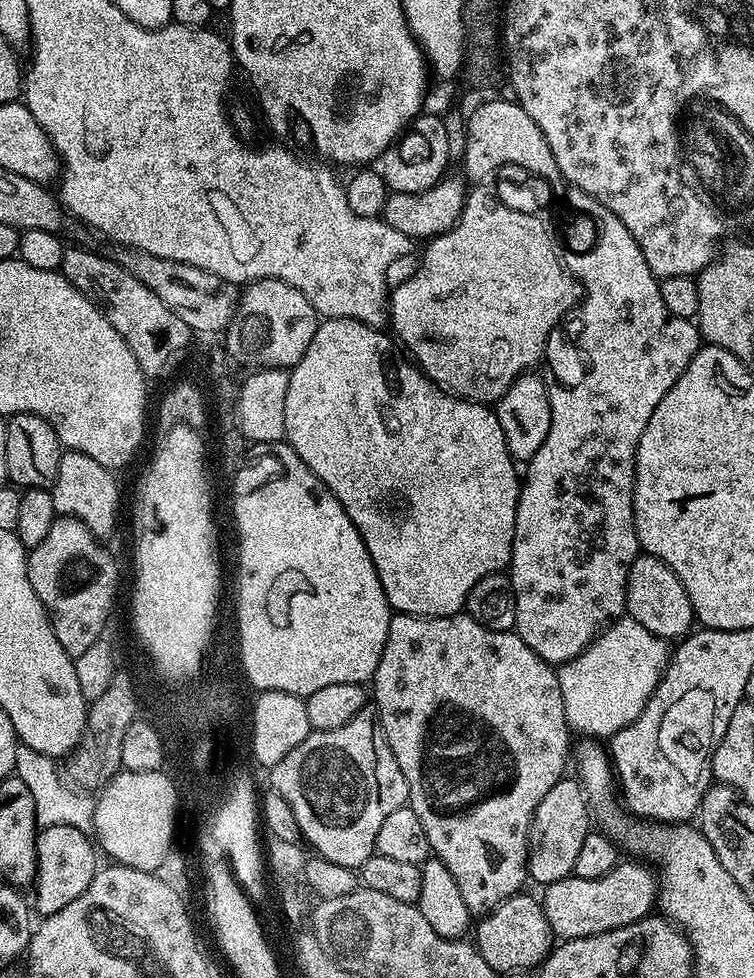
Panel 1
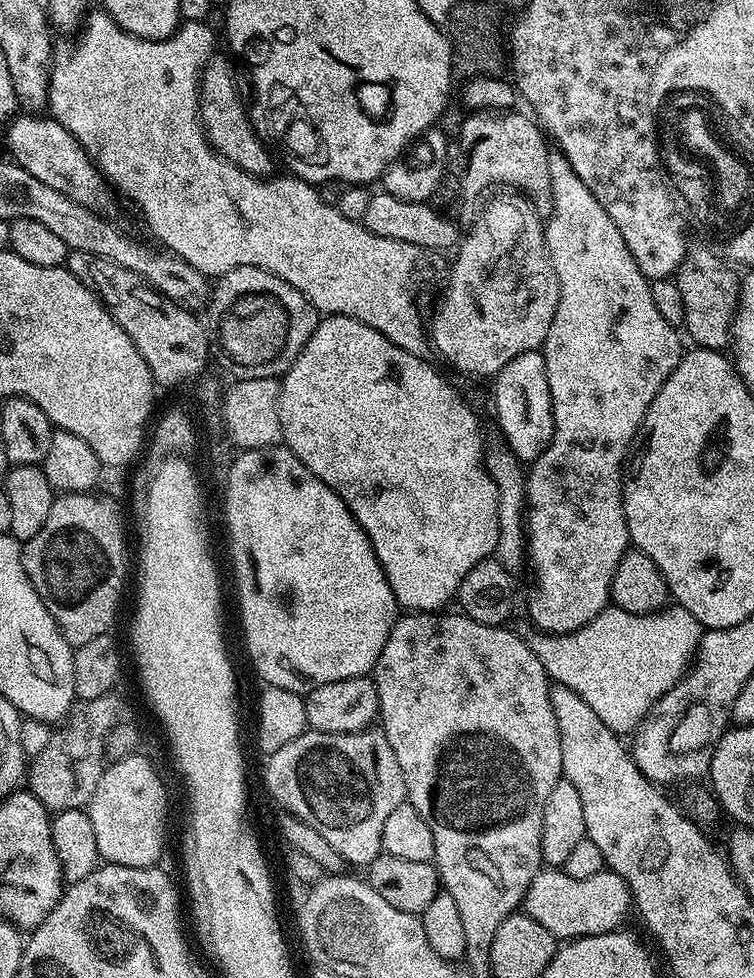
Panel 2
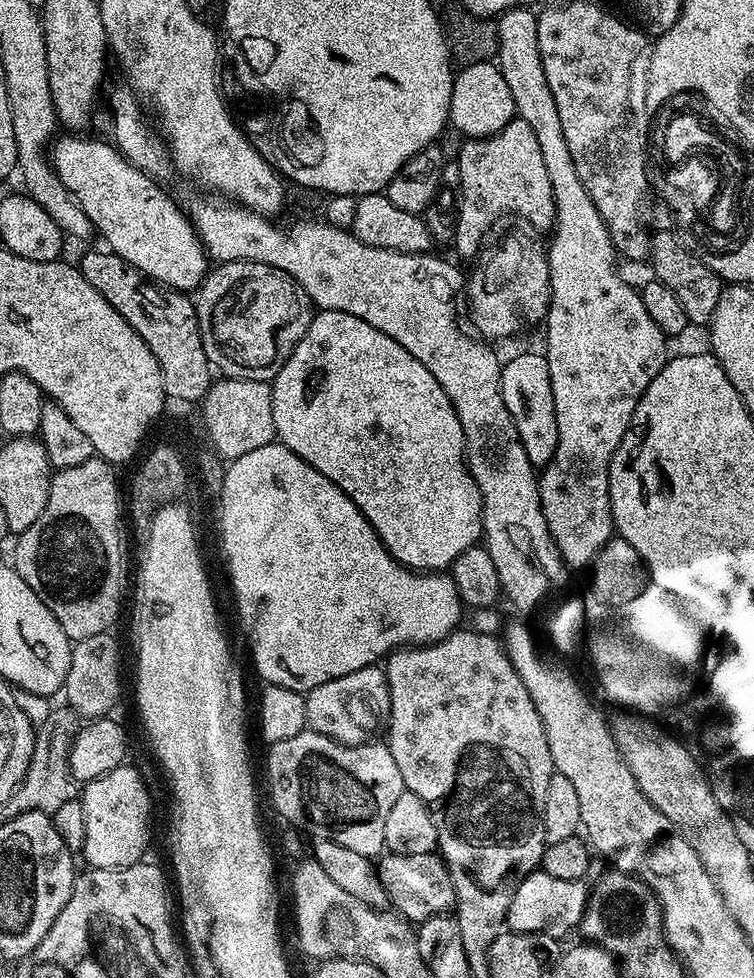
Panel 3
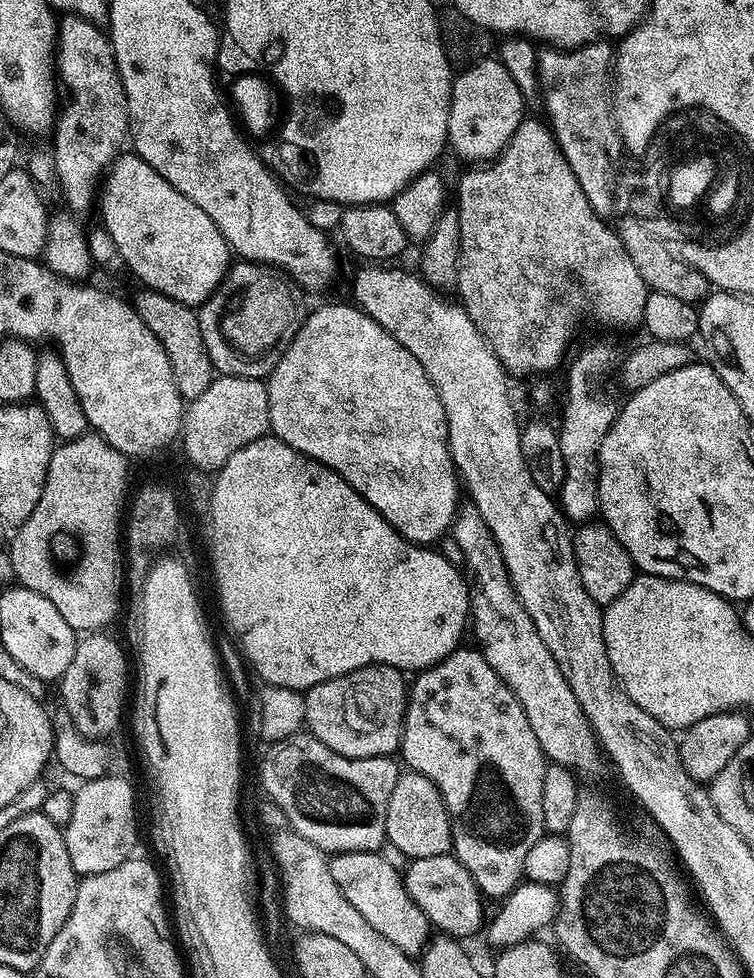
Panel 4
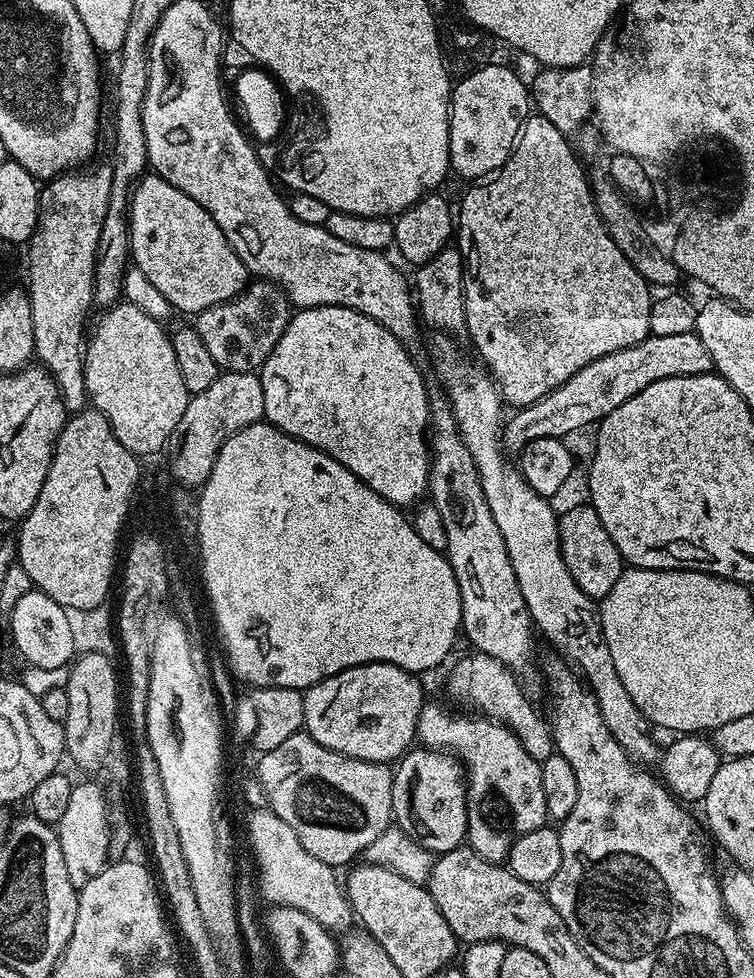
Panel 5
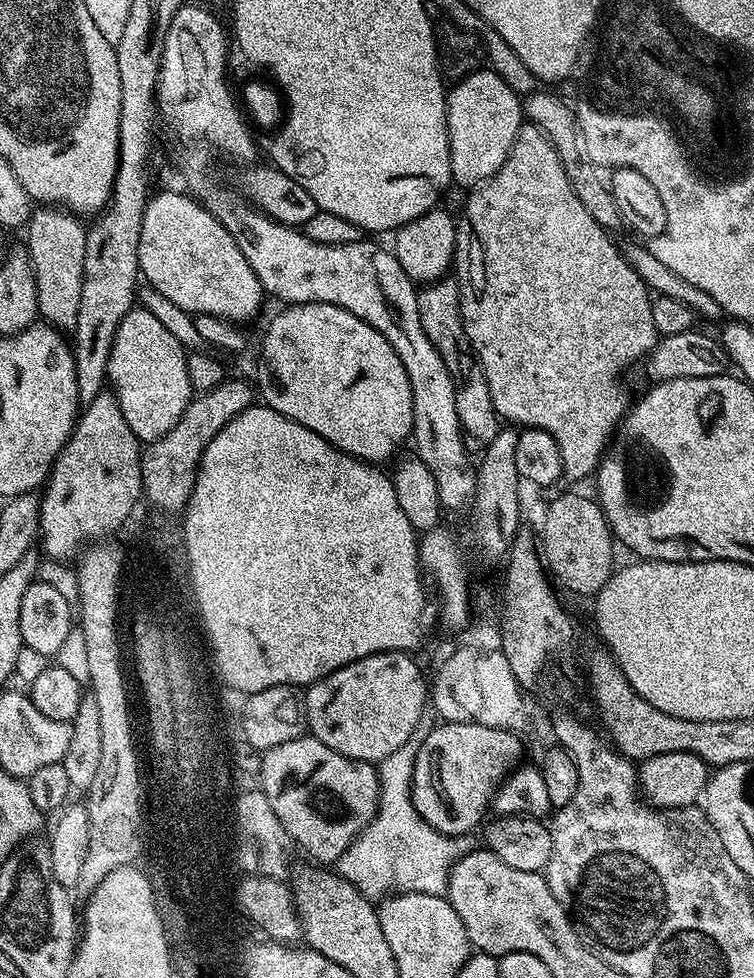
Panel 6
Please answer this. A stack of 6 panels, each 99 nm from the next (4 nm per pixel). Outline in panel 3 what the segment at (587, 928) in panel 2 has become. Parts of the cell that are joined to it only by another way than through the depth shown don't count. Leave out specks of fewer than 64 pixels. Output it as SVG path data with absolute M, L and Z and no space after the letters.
M542 870L531 872L521 880L508 907L507 927L514 932L545 932L547 936L564 938L568 931L579 929L580 919L588 908L590 888L584 880L554 878Z

